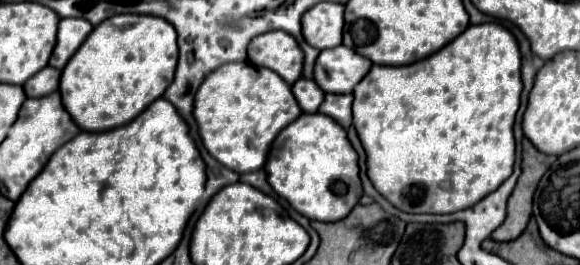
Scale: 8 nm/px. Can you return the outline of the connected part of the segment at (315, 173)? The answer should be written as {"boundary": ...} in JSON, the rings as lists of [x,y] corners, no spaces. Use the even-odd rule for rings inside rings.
{"boundary":[[[301,113],[297,121],[281,131],[269,149],[263,169],[273,191],[307,219],[327,223],[345,219],[363,195],[357,153],[345,129],[321,113]]]}

